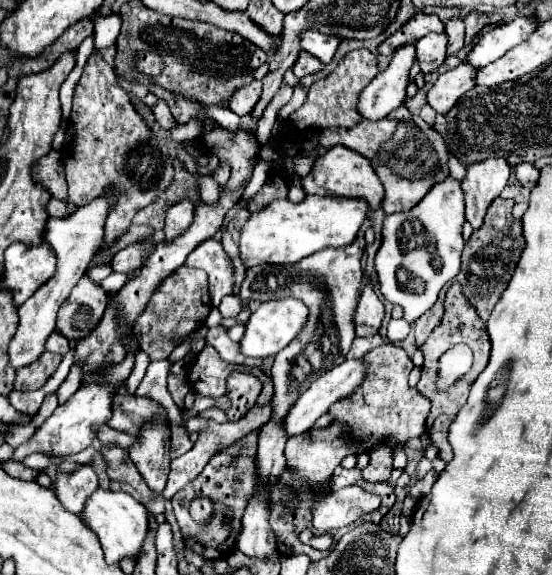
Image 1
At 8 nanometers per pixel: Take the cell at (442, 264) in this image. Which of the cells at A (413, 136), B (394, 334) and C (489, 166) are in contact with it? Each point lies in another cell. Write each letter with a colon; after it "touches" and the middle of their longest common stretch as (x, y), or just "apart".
A: touches (420, 200)
B: touches (407, 321)
C: touches (463, 200)

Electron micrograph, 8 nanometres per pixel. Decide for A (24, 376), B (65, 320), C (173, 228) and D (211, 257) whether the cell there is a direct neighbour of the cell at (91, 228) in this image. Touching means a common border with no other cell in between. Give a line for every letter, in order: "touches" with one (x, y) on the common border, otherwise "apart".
A: touches (30, 362)
B: touches (65, 300)
C: apart
D: apart

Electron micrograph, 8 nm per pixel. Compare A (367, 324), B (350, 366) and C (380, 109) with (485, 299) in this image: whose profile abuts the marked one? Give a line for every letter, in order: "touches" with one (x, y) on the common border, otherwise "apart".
A: apart
B: apart
C: apart

